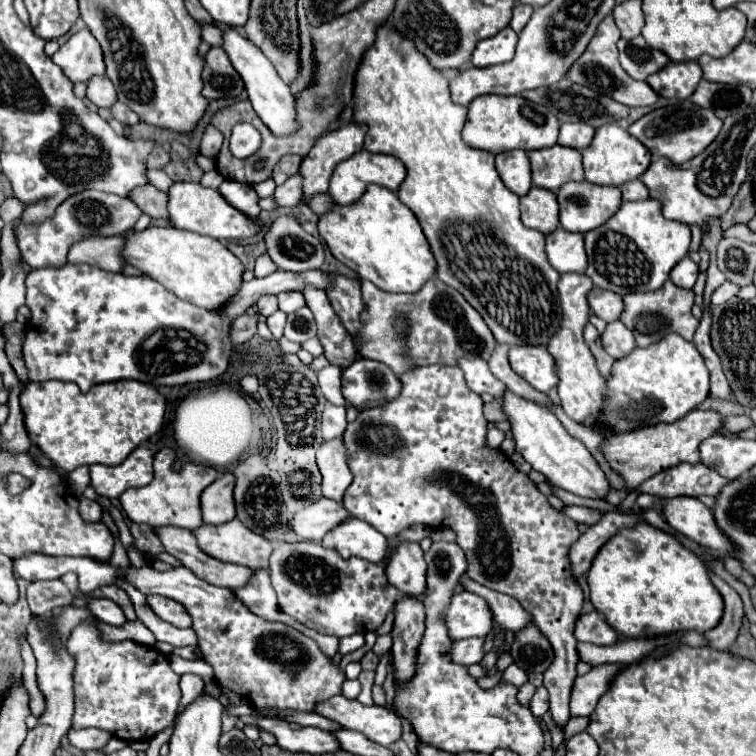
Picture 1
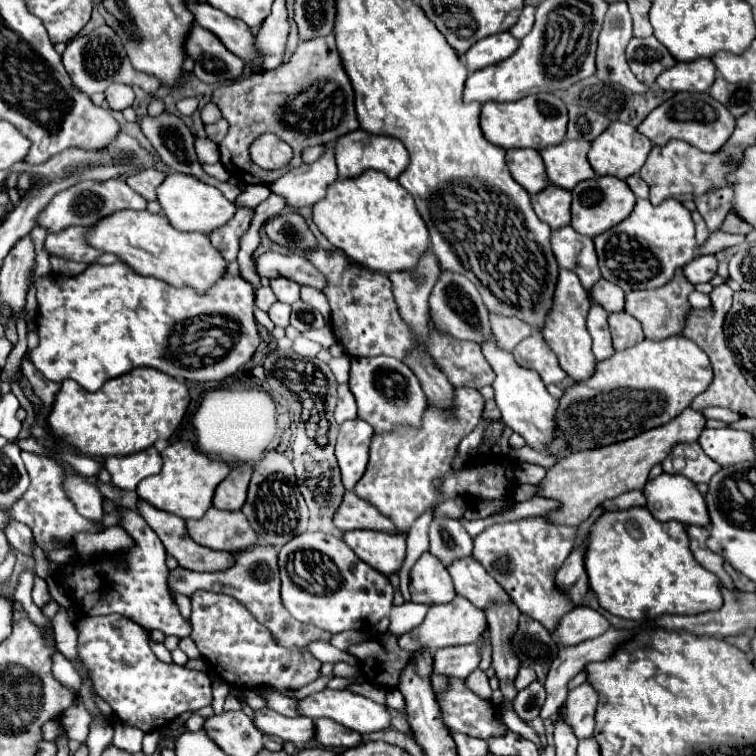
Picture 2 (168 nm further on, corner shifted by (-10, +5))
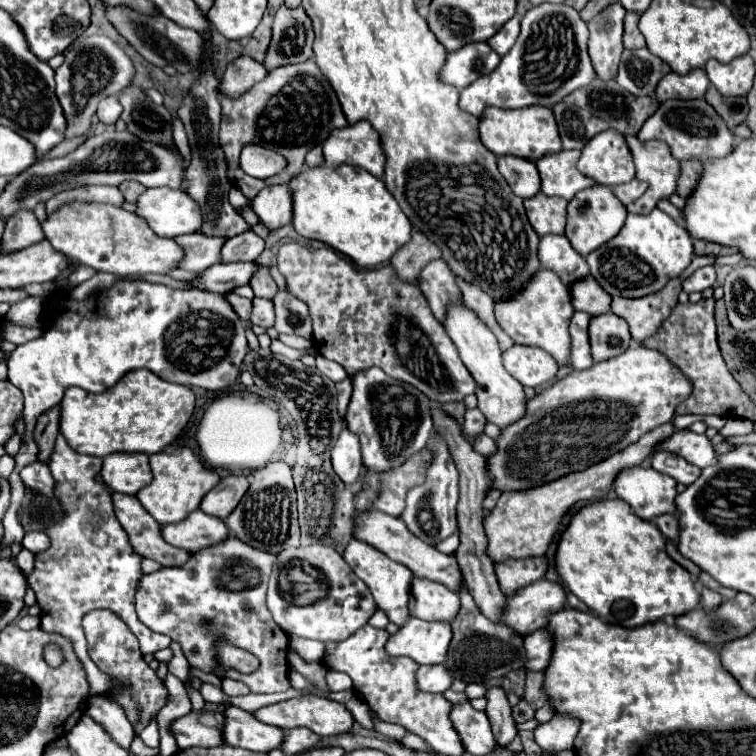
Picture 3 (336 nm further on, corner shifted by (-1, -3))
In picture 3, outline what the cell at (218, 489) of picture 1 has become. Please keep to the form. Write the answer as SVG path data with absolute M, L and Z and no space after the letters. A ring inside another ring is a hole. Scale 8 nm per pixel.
M228 475L224 477L204 499L200 509L206 515L226 519L234 507L240 503L242 495L248 491L248 477L244 475Z

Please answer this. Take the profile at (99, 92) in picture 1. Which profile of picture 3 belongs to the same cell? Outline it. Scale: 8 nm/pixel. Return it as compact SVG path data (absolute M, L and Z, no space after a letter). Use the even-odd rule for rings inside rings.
M106 97L106 99L102 99L102 101L98 103L98 113L96 113L96 117L98 117L102 123L106 123L106 125L114 125L114 123L118 121L120 113L122 113L122 105L120 105L118 97Z

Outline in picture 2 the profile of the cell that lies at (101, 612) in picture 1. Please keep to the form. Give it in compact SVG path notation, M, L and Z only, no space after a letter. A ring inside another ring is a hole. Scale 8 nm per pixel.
M149 635L149 645L151 645L151 651L161 659L161 661L167 661L167 663L171 663L171 653L167 651L167 647L163 645L163 643L159 643L159 641L153 641L151 639L151 635Z

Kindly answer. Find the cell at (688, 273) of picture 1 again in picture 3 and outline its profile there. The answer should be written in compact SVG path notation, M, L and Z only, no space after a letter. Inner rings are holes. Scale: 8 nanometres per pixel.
M706 265L706 267L700 267L694 275L690 275L690 277L684 281L684 291L686 291L686 293L704 291L704 289L712 287L714 281L716 281L714 265Z

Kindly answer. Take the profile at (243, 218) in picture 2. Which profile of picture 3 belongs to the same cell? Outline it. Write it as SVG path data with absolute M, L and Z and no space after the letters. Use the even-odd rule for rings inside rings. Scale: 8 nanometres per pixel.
M190 233L182 237L174 237L178 245L182 245L182 251L186 257L178 263L180 269L202 273L214 263L220 263L220 249L224 245L222 237L206 237L200 233Z

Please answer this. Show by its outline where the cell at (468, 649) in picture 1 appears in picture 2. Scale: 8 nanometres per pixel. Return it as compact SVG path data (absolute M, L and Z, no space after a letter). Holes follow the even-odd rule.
M453 645L433 651L433 667L435 673L453 675L453 677L467 677L473 669L477 669L481 661L479 645Z

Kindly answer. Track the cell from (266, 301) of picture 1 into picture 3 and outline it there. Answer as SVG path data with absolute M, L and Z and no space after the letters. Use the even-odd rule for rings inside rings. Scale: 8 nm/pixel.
M228 293L226 299L228 299L228 303L232 305L232 309L238 313L238 317L242 321L250 319L250 313L252 313L252 301L250 299L244 299L244 297L236 295L236 293Z

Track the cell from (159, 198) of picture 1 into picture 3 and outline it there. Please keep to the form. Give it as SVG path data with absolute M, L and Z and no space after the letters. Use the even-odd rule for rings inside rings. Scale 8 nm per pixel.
M124 181L122 185L120 185L120 191L122 191L122 195L124 195L124 199L126 201L130 201L130 203L136 203L136 199L144 193L144 185L138 185L136 181Z

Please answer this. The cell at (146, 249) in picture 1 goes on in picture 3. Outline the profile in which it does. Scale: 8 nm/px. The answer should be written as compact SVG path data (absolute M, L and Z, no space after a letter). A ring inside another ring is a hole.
M84 201L66 203L58 211L46 215L40 227L46 241L50 241L56 251L66 255L72 265L82 263L96 271L106 271L120 277L146 273L166 275L182 259L182 249L172 239L158 237L138 215L114 205Z

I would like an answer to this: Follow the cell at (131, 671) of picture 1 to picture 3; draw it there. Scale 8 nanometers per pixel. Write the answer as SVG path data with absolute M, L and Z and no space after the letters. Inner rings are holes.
M108 609L90 611L90 613L86 613L86 617L82 617L82 629L86 633L88 653L90 653L92 661L104 673L112 675L112 679L126 681L128 689L124 693L110 693L110 695L124 707L130 723L134 725L134 731L140 733L148 725L148 721L160 711L160 707L164 707L164 703L166 703L166 695L162 695L156 703L148 703L148 687L162 689L162 681L156 677L156 671L152 671L144 663L142 653L138 651L138 639L134 637L134 633L130 633L126 623L116 613L110 613Z

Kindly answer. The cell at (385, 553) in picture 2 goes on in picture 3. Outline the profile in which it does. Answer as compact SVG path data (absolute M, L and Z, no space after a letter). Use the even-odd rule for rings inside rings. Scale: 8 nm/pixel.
M352 539L348 543L348 547L344 551L344 561L352 567L352 571L358 575L358 579L362 579L366 583L368 591L372 593L372 597L376 601L376 607L382 609L394 625L402 627L410 617L408 599L410 599L410 587L412 587L414 573L410 573L410 569L406 569L402 563L394 563L382 551L374 549L368 543L362 543L358 539Z

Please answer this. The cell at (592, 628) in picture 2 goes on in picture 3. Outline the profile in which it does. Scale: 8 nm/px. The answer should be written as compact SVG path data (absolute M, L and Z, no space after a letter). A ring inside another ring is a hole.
M538 629L524 637L524 653L526 653L526 665L524 669L530 671L544 671L550 655L552 655L552 635L548 629Z

